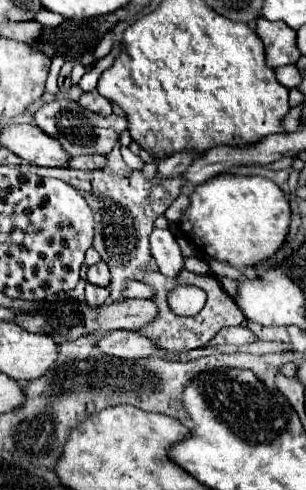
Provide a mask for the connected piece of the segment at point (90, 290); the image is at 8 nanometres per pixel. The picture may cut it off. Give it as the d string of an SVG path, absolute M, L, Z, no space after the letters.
M86 284L86 302L88 302L88 306L102 306L102 304L106 304L108 296L110 296L108 288Z

